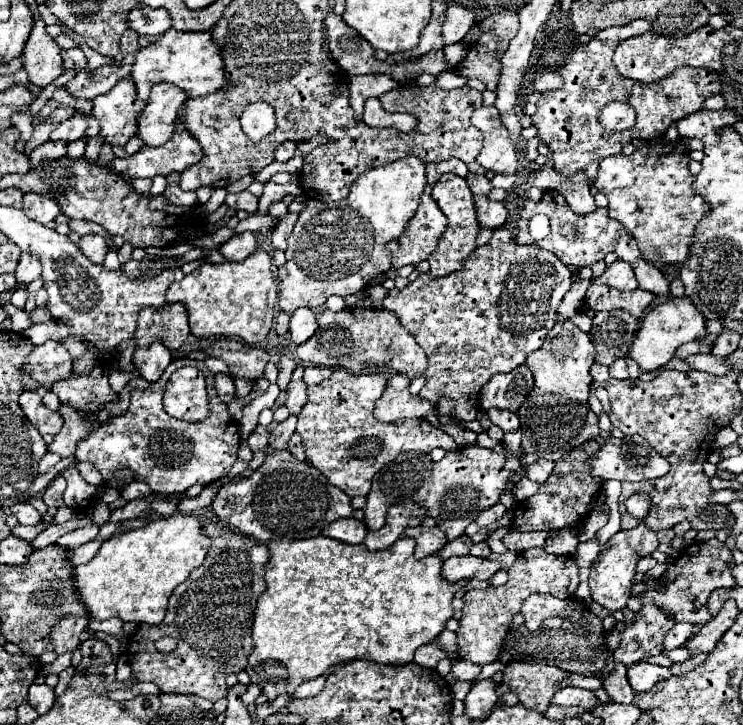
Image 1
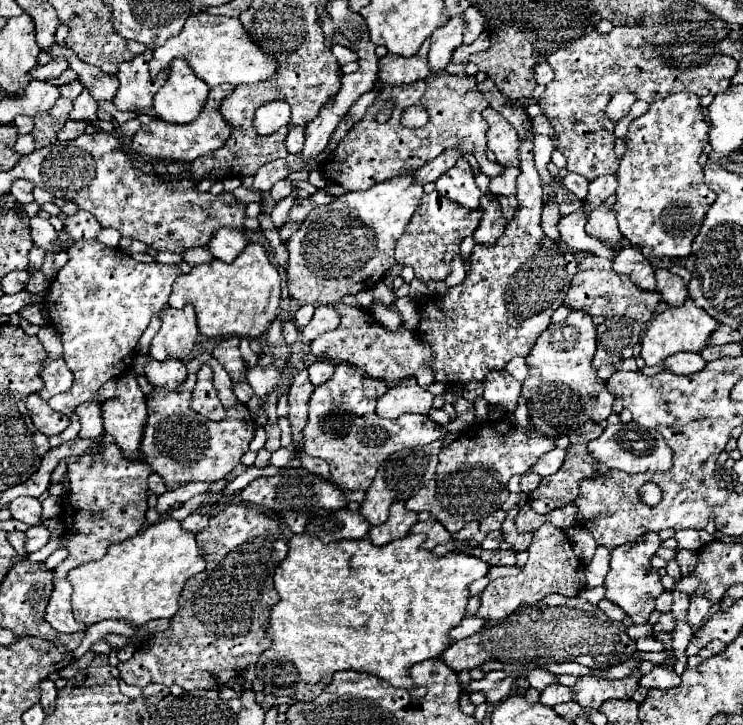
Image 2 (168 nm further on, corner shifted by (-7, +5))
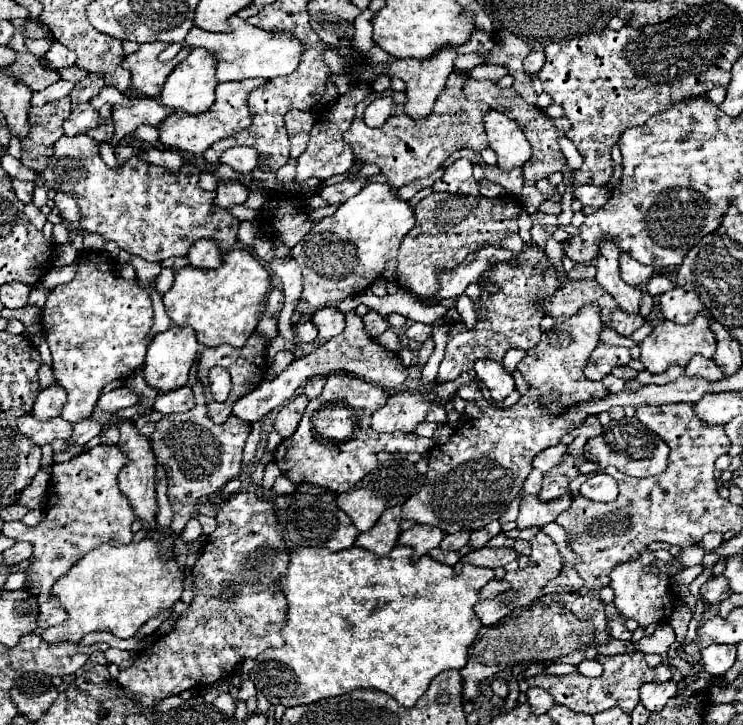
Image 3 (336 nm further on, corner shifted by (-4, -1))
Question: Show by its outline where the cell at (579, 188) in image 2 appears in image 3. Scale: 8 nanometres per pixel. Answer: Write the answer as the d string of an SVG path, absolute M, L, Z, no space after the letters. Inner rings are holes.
M577 186L573 190L573 196L579 198L583 206L603 208L603 204L611 198L611 188L609 186Z

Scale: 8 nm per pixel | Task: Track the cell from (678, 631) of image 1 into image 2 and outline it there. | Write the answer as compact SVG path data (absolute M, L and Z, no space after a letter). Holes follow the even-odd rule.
M692 596L690 600L690 608L688 608L688 616L686 622L694 628L694 626L702 626L708 618L708 612L712 608L712 602L704 596Z

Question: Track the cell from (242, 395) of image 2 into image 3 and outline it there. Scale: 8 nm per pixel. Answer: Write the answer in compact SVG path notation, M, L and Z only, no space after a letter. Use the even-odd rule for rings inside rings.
M347 312L345 314L345 330L331 338L329 342L321 344L319 348L315 348L311 354L295 360L281 376L267 380L263 384L259 384L259 388L255 388L255 392L249 392L247 396L243 396L239 402L235 402L233 406L233 416L245 420L245 422L257 422L261 420L265 414L269 414L273 408L281 406L285 400L293 398L297 394L297 388L303 386L309 378L315 376L329 376L333 372L349 372L357 378L363 378L367 382L373 382L385 390L395 390L397 386L401 386L407 378L407 370L403 368L399 356L395 352L385 350L381 344L377 344L373 338L367 336L361 316L357 316L355 312Z

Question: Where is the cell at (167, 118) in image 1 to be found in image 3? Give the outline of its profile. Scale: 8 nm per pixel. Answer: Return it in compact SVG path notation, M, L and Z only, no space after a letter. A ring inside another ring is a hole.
M193 48L191 54L169 74L165 86L159 94L159 102L163 106L171 106L175 110L185 110L189 114L207 112L207 108L211 108L211 104L215 102L217 84L219 82L215 80L215 58L205 48Z

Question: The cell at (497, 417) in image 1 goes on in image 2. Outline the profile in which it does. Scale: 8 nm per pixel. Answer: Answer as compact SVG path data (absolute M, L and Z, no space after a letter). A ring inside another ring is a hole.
M494 370L484 380L484 400L490 406L500 406L504 412L514 412L520 398L520 382L502 370Z

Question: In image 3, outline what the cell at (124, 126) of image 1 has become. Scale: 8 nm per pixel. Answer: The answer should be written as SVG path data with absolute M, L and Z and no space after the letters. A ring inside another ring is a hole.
M143 44L135 54L123 60L123 68L131 70L131 84L143 96L155 98L159 96L167 76L173 68L191 52L191 48L181 48L179 54L169 62L159 62L157 54L167 48L167 44Z

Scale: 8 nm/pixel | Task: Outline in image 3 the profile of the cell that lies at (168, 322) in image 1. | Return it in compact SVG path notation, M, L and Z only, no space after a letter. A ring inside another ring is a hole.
M171 326L167 332L157 334L147 350L147 358L145 358L145 366L143 366L143 376L145 382L159 390L159 392L171 392L177 390L181 386L187 384L187 376L189 376L189 368L195 360L199 342L195 338L195 332L191 328L179 328L179 326Z

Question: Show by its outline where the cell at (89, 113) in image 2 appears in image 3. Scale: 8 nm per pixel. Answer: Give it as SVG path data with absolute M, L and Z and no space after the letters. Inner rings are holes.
M89 74L85 76L79 84L75 84L75 88L71 90L71 100L73 100L73 106L79 106L83 102L89 102L99 90L101 86L105 84L103 80L103 74Z

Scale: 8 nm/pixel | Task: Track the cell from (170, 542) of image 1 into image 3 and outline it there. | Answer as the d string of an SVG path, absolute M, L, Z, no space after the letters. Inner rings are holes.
M147 536L145 540L137 544L127 544L127 546L109 546L101 544L99 548L91 550L87 556L83 556L65 576L57 580L57 584L51 588L51 596L57 596L63 610L67 612L67 622L55 628L47 628L41 634L43 642L55 644L55 642L79 642L85 634L89 632L111 632L117 638L131 638L139 632L139 628L155 614L161 610L173 610L173 604L181 598L183 594L183 580L185 572L179 568L177 556L171 560L161 560L159 558L159 548L157 548L159 536Z

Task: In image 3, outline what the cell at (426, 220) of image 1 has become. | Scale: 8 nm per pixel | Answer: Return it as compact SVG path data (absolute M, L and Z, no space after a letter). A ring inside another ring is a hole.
M431 192L427 198L423 198L415 206L415 226L411 232L405 236L399 248L397 256L397 282L405 290L413 292L419 298L429 298L439 290L439 280L435 276L437 268L455 268L459 262L467 258L467 254L483 248L483 246L501 246L501 240L507 238L509 234L517 232L517 216L521 212L521 202L513 196L505 198L485 198L485 196L455 196L451 192Z

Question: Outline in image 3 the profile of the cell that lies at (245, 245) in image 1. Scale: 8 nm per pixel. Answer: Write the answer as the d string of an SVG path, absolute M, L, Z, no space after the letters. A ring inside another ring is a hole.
M197 240L185 256L189 260L189 266L195 266L195 268L217 268L217 266L221 266L221 252L215 246L217 244L213 240Z

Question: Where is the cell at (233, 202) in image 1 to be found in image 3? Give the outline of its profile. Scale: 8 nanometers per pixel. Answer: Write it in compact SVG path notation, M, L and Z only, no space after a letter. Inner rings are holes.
M219 182L215 190L215 204L219 208L231 208L235 204L243 204L249 196L249 188L241 182Z

